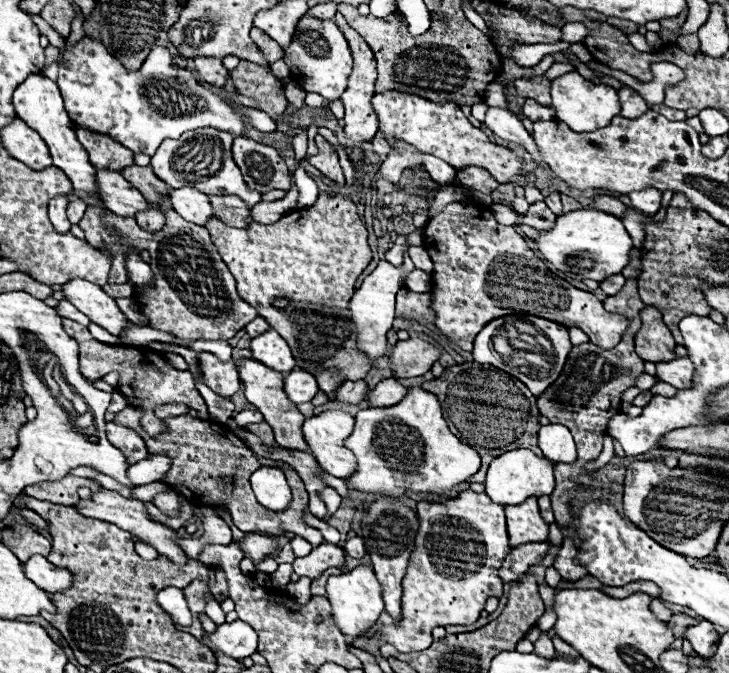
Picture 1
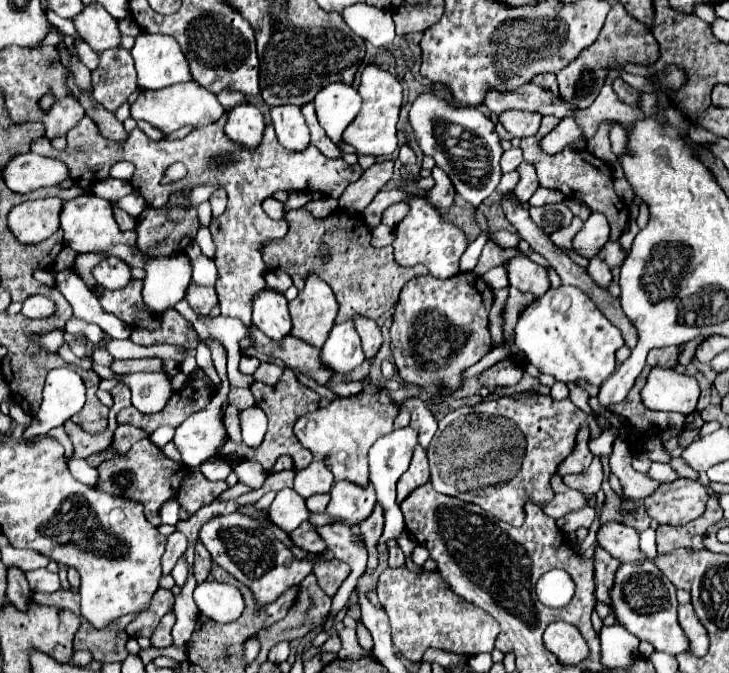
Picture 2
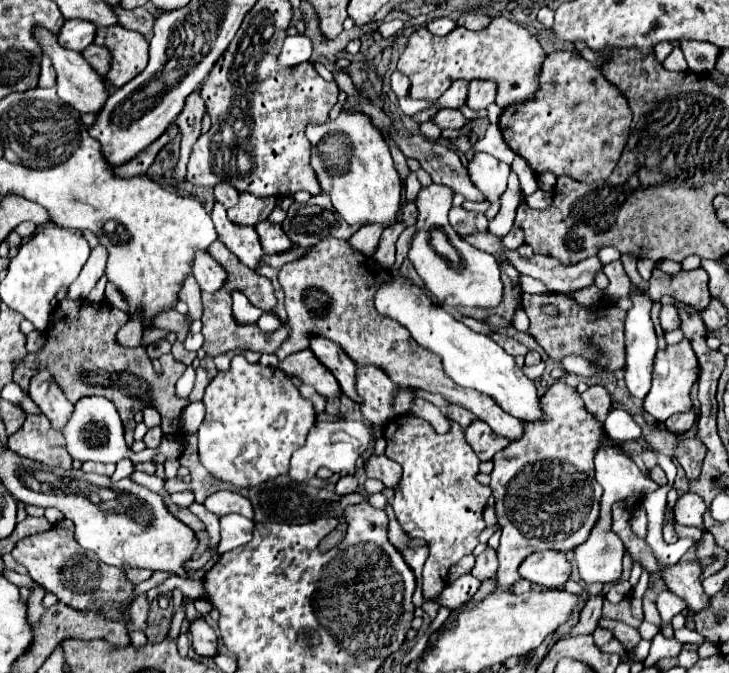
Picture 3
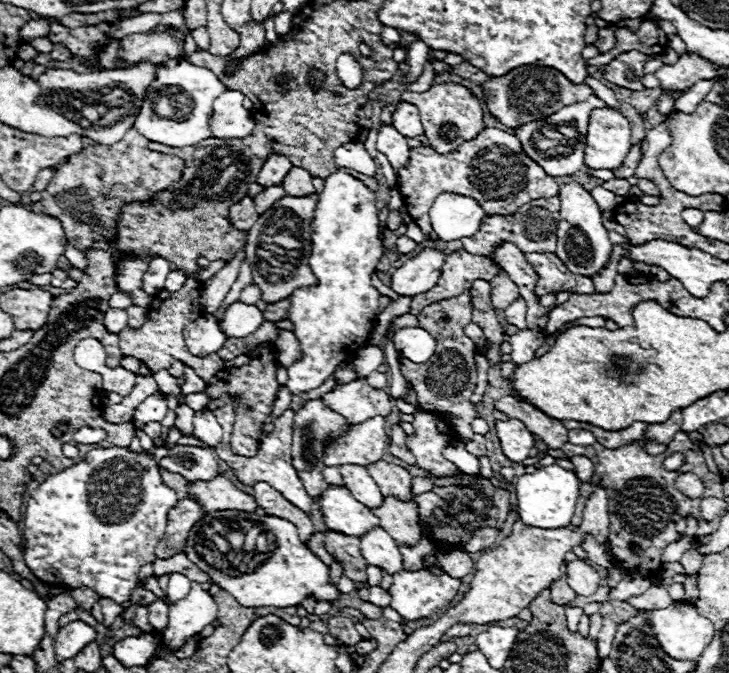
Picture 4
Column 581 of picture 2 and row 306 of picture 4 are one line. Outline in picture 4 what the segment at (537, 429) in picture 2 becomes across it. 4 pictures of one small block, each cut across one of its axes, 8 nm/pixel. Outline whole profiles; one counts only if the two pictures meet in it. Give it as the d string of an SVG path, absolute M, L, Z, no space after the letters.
M456 250L456 252L448 254L448 258L442 266L438 284L424 294L412 296L410 314L418 316L422 312L422 308L426 308L434 302L456 298L464 290L470 290L470 286L476 278L490 280L498 272L500 272L500 266L496 262L492 262L490 258L480 258L480 256L468 254L466 250Z

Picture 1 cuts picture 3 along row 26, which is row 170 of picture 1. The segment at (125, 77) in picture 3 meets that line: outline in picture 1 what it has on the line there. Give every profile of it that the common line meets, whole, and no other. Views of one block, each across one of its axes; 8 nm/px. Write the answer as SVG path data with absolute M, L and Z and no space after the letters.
M76 128L76 136L80 144L86 148L94 168L100 166L100 170L122 172L124 168L134 164L134 154L108 136L100 136L84 128Z

